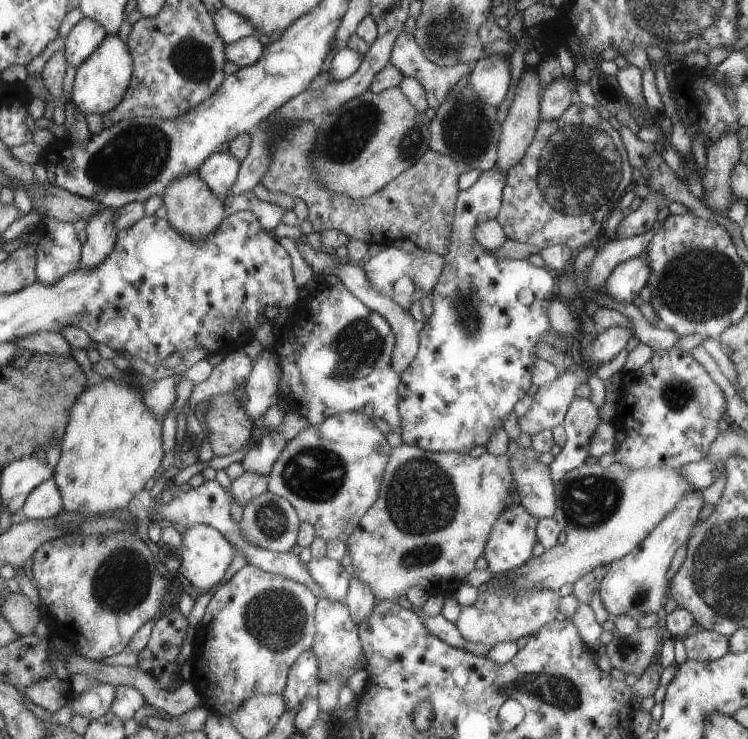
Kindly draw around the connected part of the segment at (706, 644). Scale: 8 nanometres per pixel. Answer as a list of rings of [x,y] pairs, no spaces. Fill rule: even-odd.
[[[699,628],[697,632],[683,635],[680,639],[684,646],[686,658],[694,661],[711,662],[728,652],[728,637],[715,631]]]

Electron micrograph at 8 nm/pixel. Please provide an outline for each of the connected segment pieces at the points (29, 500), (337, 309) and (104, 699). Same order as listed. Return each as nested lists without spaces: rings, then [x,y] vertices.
[[[52,476],[30,490],[21,508],[25,518],[38,521],[55,517],[62,510],[61,491]]]
[[[341,281],[334,286],[321,283],[311,297],[299,298],[294,302],[281,329],[273,344],[280,360],[279,399],[287,403],[289,411],[297,412],[307,418],[309,423],[315,424],[337,413],[357,411],[369,418],[385,420],[391,430],[399,434],[397,388],[401,376],[390,365],[395,342],[394,331],[382,315],[355,298]]]
[[[101,683],[99,686],[82,692],[79,696],[71,696],[72,716],[79,714],[94,720],[110,710],[114,699],[116,685]]]

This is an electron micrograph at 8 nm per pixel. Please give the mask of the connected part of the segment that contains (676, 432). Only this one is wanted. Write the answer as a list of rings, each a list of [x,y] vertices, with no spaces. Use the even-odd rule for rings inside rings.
[[[675,347],[656,350],[637,370],[624,372],[620,377],[621,385],[615,400],[614,413],[617,428],[623,428],[625,438],[614,450],[614,462],[631,469],[641,467],[671,467],[700,461],[704,458],[709,445],[717,436],[719,418],[725,412],[725,395],[721,387],[711,377],[702,363],[695,361],[688,352]]]

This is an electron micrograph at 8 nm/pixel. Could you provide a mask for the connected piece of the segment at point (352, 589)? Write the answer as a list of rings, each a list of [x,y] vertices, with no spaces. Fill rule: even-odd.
[[[350,577],[343,604],[348,608],[350,619],[354,622],[355,628],[369,614],[375,601],[373,593],[365,581],[359,580],[357,577]]]

